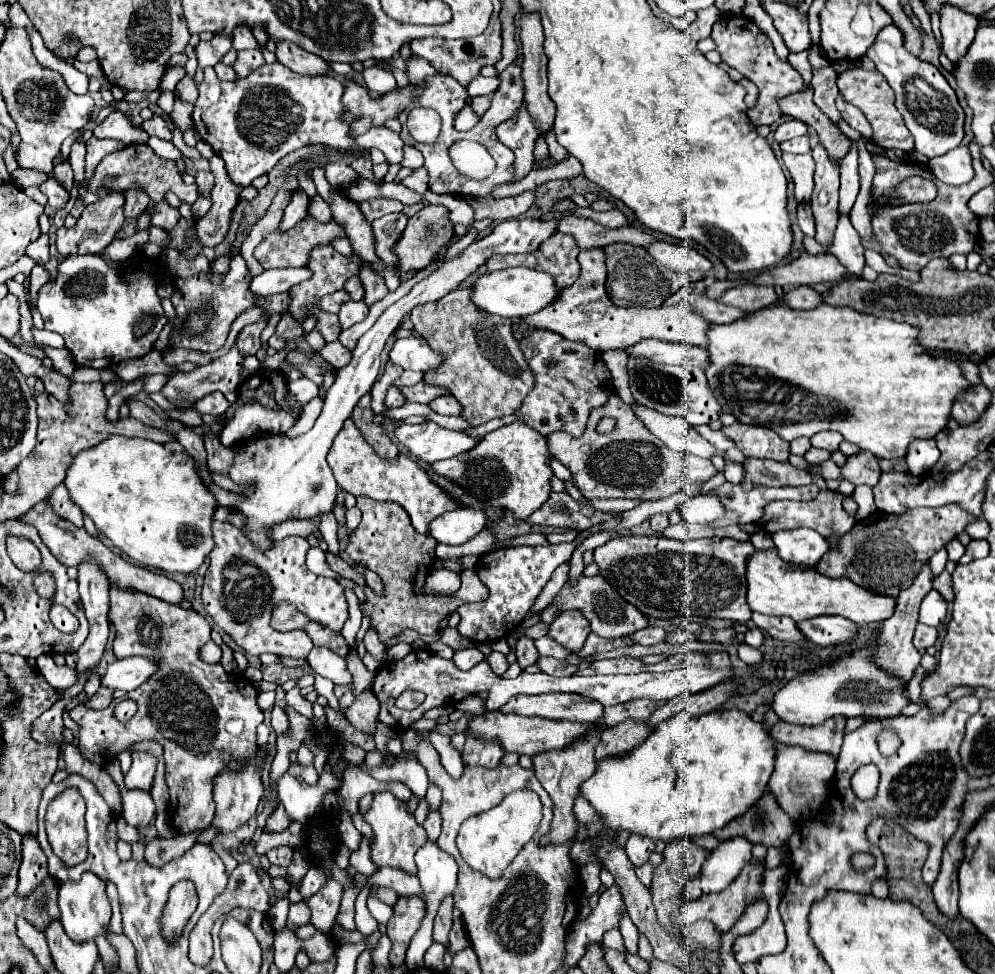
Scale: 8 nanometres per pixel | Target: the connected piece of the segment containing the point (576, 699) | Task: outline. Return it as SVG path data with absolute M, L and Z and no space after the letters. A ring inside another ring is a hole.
M539 694L539 696L513 696L499 712L513 712L521 716L541 716L549 720L571 722L599 722L603 706L595 700L577 694Z

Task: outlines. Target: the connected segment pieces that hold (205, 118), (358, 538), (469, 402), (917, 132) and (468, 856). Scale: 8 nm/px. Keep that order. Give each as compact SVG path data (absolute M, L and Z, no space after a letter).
M263 64L255 72L251 72L243 80L235 82L219 82L213 68L205 68L203 82L197 86L199 98L195 102L193 110L193 122L195 130L201 134L201 138L223 158L227 164L227 174L237 186L249 186L253 178L259 174L267 174L283 156L287 156L293 150L299 150L303 146L325 146L335 150L347 150L347 148L379 148L389 164L399 164L403 160L403 140L397 132L387 128L369 128L363 136L351 136L351 126L343 120L343 84L337 76L299 76L285 68L283 64Z
M359 496L357 506L359 506L363 518L361 518L359 528L349 536L351 544L347 546L345 552L351 558L363 560L367 564L367 568L377 572L385 584L385 596L383 598L375 596L373 590L367 588L365 590L367 604L363 606L363 610L371 618L371 626L377 628L381 642L393 638L395 634L399 634L405 628L417 630L423 636L425 634L431 636L437 632L439 622L447 614L454 612L461 604L483 602L489 596L487 588L477 578L475 570L463 570L461 588L455 596L447 596L445 598L447 602L433 598L433 596L427 596L423 592L423 588L425 588L425 578L429 574L431 562L435 558L437 542L425 534L417 534L415 528L411 526L407 512L395 502L377 502L377 500L371 500L367 496Z
M471 288L453 290L441 300L413 308L411 322L413 330L425 338L433 350L447 352L447 360L441 368L427 372L425 382L399 388L409 402L429 404L437 396L451 396L453 392L463 404L463 418L473 426L479 426L515 412L521 406L523 396L533 388L535 380L519 350L519 342L513 336L511 320L475 308L475 304L471 304Z
M889 24L879 32L875 44L867 50L867 56L875 62L877 70L887 78L889 86L895 90L895 106L903 114L905 124L915 138L917 152L925 154L927 158L935 158L961 144L965 136L965 112L955 96L955 90L947 84L943 74L933 64L923 62L905 50L901 32L895 24Z
M517 790L511 792L509 798L505 798L499 806L473 818L467 818L457 834L457 848L463 860L473 870L481 872L487 878L499 878L507 864L511 864L513 856L531 840L531 836L539 828L539 822L541 822L539 796L531 790Z

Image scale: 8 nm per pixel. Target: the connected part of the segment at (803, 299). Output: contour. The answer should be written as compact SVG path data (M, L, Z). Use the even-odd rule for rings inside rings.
M799 286L799 288L793 288L791 292L787 292L783 298L781 298L787 306L791 306L793 310L811 310L815 306L819 306L823 300L821 300L821 294L817 294L815 290L811 290L809 286Z

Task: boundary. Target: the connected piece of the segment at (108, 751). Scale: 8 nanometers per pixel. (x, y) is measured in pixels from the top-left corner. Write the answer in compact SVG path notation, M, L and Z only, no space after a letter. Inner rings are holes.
M111 584L107 618L115 626L113 652L117 659L127 656L157 656L161 668L143 686L125 694L127 698L137 702L137 712L127 724L119 724L119 720L115 720L113 706L105 710L91 710L79 704L69 710L69 716L81 726L79 750L83 758L106 766L107 760L135 742L159 742L163 746L165 758L171 826L179 834L205 830L211 826L211 820L215 816L215 776L223 770L240 769L255 756L255 728L263 722L263 712L257 708L257 688L243 674L233 674L231 678L221 664L207 664L199 656L195 656L195 648L211 640L209 622L195 610L185 610L133 588L125 590ZM153 682L173 684L169 688L173 692L169 694L179 696L171 696L177 698L173 700L175 706L171 712L153 710Z

